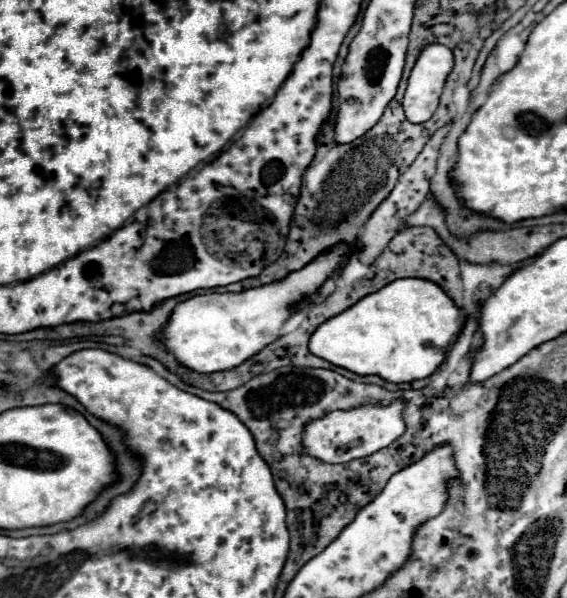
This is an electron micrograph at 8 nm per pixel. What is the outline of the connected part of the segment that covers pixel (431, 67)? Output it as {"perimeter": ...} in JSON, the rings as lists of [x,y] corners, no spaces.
{"perimeter":[[[435,43],[421,51],[403,97],[405,117],[411,123],[425,123],[433,117],[453,63],[453,51],[445,45]]]}

